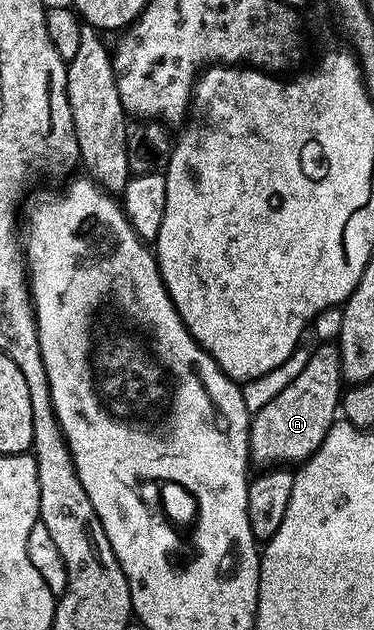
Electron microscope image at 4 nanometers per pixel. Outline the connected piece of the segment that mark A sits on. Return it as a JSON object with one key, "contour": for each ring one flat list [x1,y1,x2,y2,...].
{"contour":[[324,341,317,345,316,349,311,350,309,361,305,363,299,377,296,377,282,389,272,401,264,405,263,409,256,411,251,416,249,449,251,462,255,466,272,467,305,462,314,455,316,449,323,443,328,429,336,421,341,404,341,393,344,389,342,362,340,361,337,344]]}

